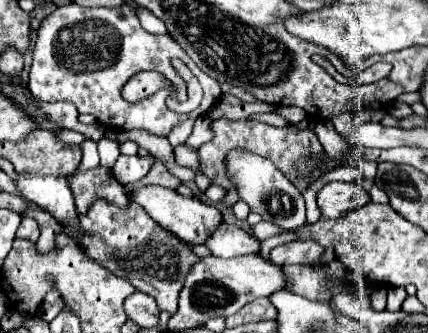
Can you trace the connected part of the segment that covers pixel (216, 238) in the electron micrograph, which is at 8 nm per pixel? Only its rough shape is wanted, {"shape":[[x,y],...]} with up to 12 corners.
{"shape":[[220,223],[204,245],[226,259],[260,251],[252,235]]}

